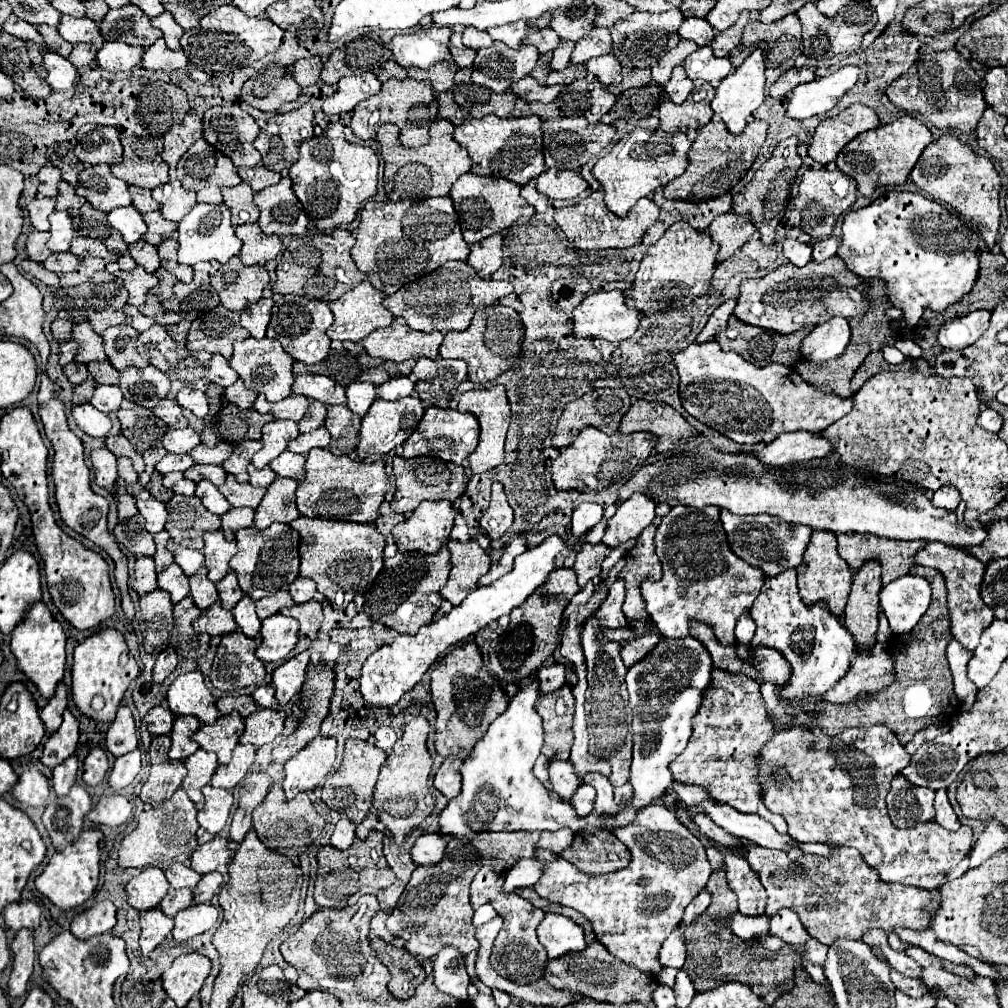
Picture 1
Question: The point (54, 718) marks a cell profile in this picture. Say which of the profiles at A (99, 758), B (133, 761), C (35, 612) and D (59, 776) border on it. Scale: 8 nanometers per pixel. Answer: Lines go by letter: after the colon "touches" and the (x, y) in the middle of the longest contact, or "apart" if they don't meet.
A: apart
B: apart
C: touches (55, 689)
D: apart

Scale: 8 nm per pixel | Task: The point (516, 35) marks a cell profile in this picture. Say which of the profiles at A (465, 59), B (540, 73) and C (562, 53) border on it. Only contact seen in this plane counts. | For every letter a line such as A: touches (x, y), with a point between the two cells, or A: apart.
A: apart
B: apart
C: apart

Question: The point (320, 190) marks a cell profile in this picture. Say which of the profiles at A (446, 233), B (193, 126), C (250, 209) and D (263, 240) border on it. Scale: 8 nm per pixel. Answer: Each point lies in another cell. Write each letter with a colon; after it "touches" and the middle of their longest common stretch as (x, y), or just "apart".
A: touches (364, 204)
B: apart
C: apart
D: apart

